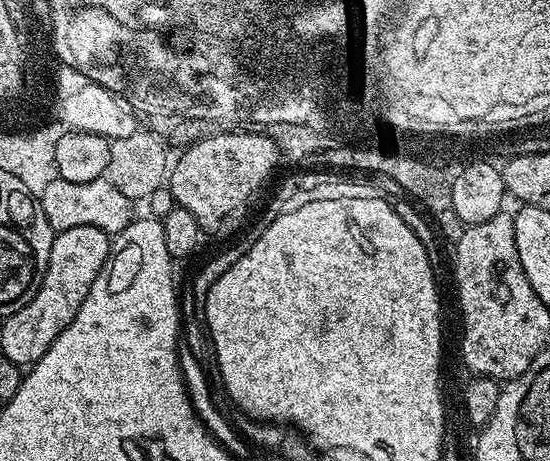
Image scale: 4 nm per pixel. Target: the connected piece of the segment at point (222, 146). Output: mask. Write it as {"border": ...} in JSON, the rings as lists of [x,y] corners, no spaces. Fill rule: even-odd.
{"border":[[[220,131],[212,137],[186,146],[179,158],[174,158],[169,169],[169,185],[171,183],[172,202],[185,208],[196,219],[200,230],[207,233],[227,233],[243,217],[243,204],[266,183],[281,157],[281,150],[275,140],[266,132],[263,133],[226,133]]]}

